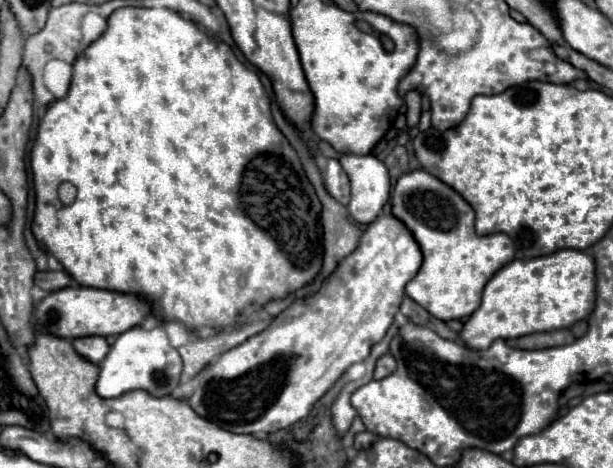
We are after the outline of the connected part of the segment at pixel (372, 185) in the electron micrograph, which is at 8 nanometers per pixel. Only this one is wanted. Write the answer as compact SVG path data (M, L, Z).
M341 154L339 162L351 182L351 200L347 204L349 214L359 224L371 224L389 198L391 184L385 164L371 154Z

